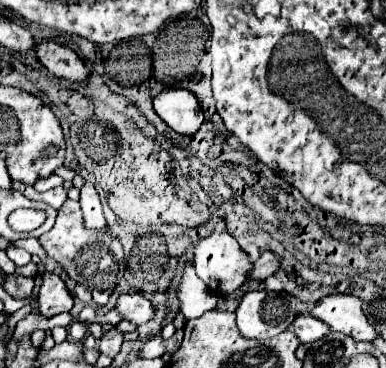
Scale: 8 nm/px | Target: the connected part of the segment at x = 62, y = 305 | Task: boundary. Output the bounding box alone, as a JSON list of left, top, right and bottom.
[39,272,73,318]

